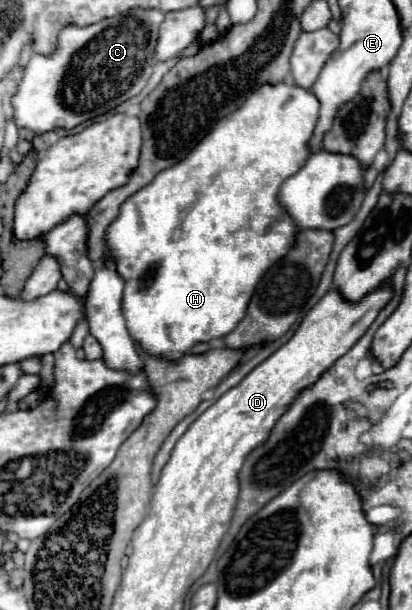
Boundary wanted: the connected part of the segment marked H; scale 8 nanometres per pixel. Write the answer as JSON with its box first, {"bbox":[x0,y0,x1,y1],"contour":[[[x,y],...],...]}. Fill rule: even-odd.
{"bbox":[104,84,320,360],"contour":[[[266,84],[266,88],[258,88],[258,92],[254,92],[254,96],[250,96],[250,100],[246,100],[246,104],[242,104],[242,108],[238,108],[238,112],[234,112],[234,116],[226,116],[226,120],[222,120],[222,124],[218,124],[218,128],[214,128],[214,132],[210,132],[210,136],[206,136],[206,140],[200,140],[198,148],[194,148],[194,152],[190,152],[190,156],[186,156],[186,160],[178,162],[172,168],[162,170],[146,188],[138,190],[134,196],[130,196],[120,206],[116,220],[106,230],[104,246],[106,246],[106,256],[116,264],[116,272],[122,276],[122,280],[126,284],[124,296],[122,296],[122,312],[126,318],[128,332],[140,344],[140,348],[144,352],[158,356],[162,360],[180,360],[184,354],[190,352],[190,348],[194,344],[210,342],[214,338],[226,336],[242,320],[242,316],[246,314],[250,296],[254,294],[254,288],[258,286],[258,280],[262,278],[266,268],[270,268],[270,264],[274,264],[274,260],[280,260],[290,250],[290,244],[294,244],[294,236],[298,230],[294,228],[294,220],[290,220],[290,216],[286,216],[286,212],[282,212],[282,206],[276,200],[278,184],[282,184],[282,180],[286,180],[286,176],[292,176],[294,172],[298,172],[298,168],[302,168],[302,160],[306,160],[310,156],[308,140],[314,132],[314,124],[318,120],[318,110],[320,110],[318,98],[310,90],[304,90],[298,86],[288,86],[288,84],[278,84],[278,86],[270,88],[270,84]]]}

